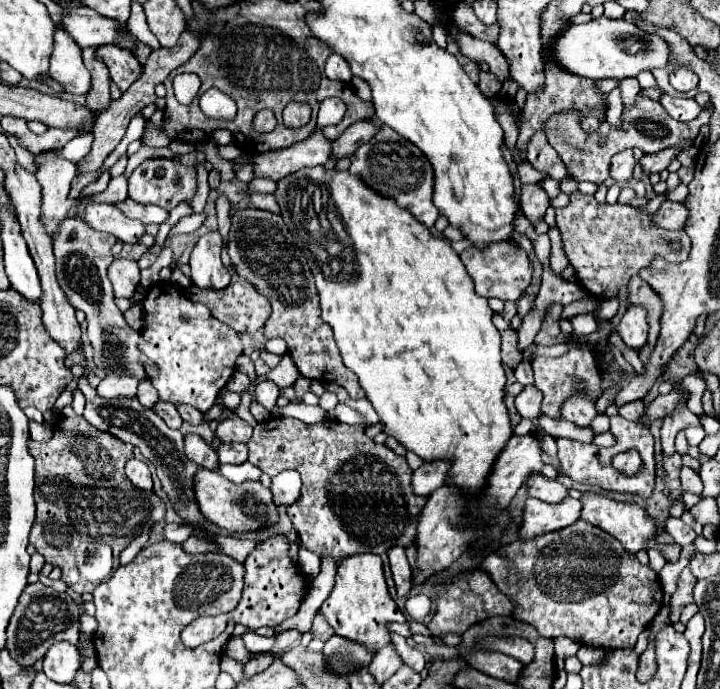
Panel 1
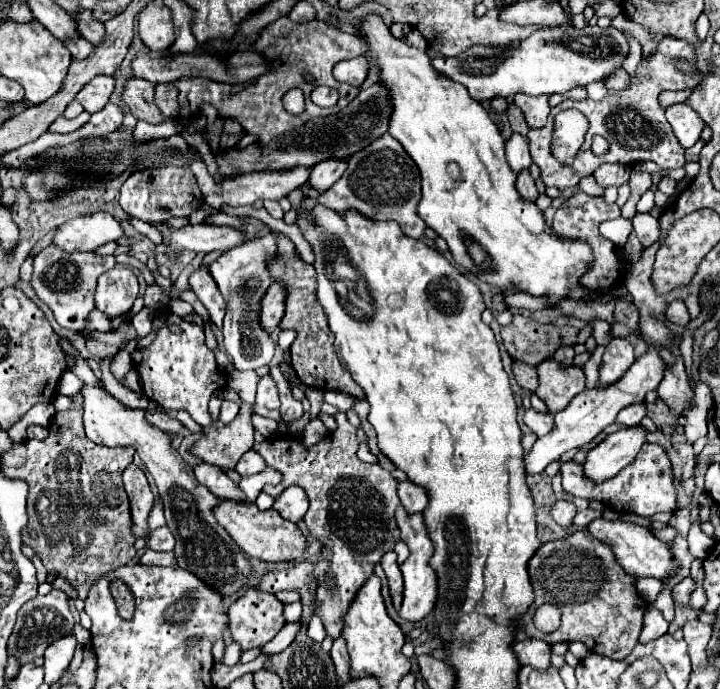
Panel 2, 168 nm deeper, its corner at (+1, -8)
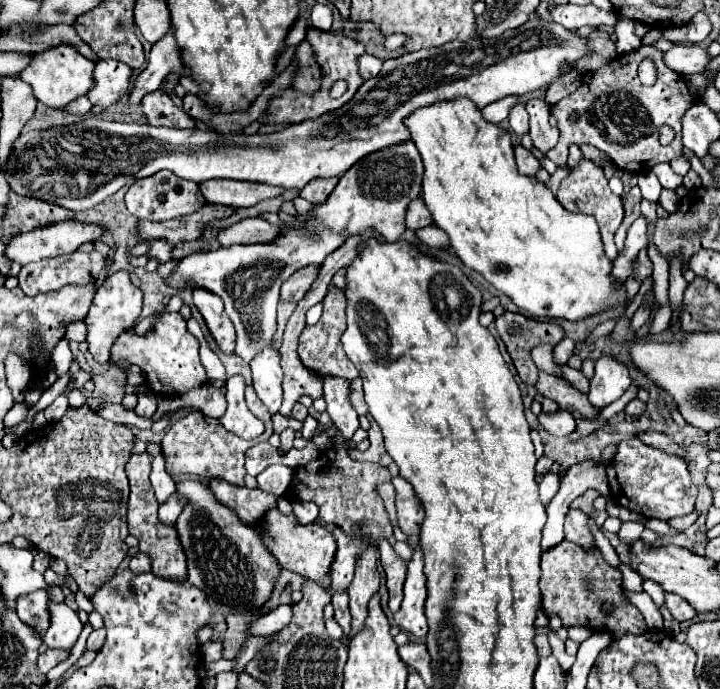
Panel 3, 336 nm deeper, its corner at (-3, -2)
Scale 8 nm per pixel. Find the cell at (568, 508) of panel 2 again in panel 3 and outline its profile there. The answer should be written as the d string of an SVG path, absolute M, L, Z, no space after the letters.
M569 510L565 518L565 540L575 542L585 550L595 550L595 538L587 528L587 516L581 510Z

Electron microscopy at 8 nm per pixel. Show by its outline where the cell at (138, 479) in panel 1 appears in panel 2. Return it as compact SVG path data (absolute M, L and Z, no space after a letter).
M129 464L123 472L125 492L131 500L131 514L133 514L133 534L137 538L145 536L147 532L147 516L153 506L153 494L143 470L135 464Z

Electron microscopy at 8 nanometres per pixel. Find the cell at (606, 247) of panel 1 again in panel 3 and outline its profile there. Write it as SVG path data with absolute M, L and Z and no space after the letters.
M583 158L575 168L571 168L569 176L561 182L559 192L557 192L557 200L563 204L565 210L591 214L597 220L601 236L603 236L603 244L605 244L605 254L609 256L609 260L615 260L619 250L617 250L617 246L613 242L613 234L615 234L615 230L619 228L619 224L623 220L623 204L621 204L621 198L615 196L609 190L609 184L607 184L607 178L603 174L603 168L597 166L595 162Z

